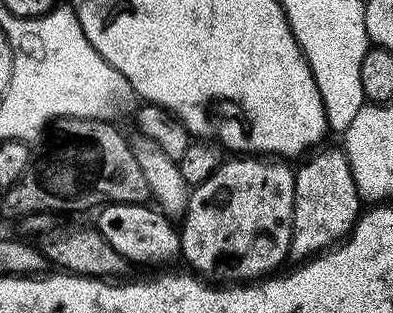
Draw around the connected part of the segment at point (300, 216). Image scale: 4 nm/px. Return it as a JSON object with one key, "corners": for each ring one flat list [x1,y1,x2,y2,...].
{"corners":[[318,147,296,165,295,198,293,199,293,229,290,257,304,262,326,248,334,247,349,235,363,211,363,199,358,194,348,160,340,147]]}

